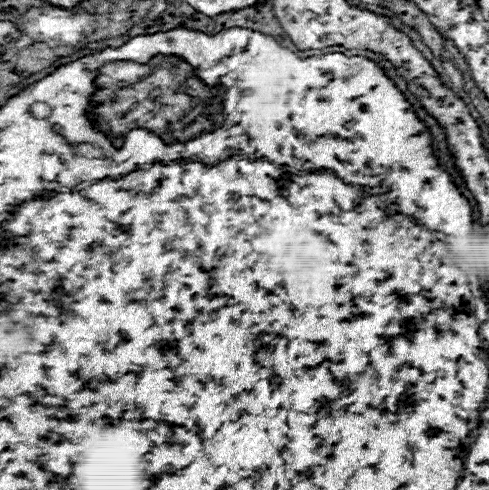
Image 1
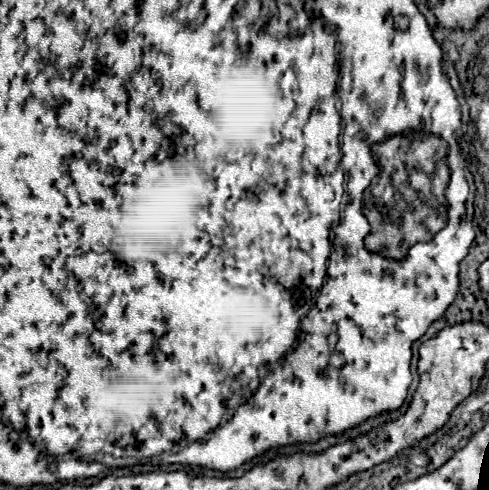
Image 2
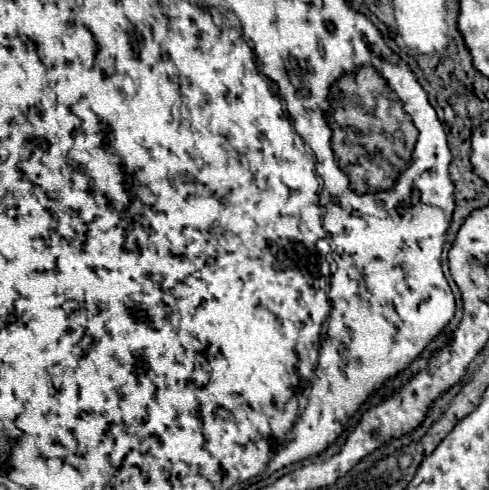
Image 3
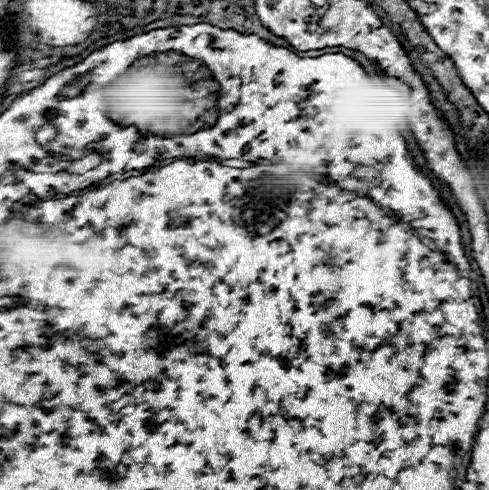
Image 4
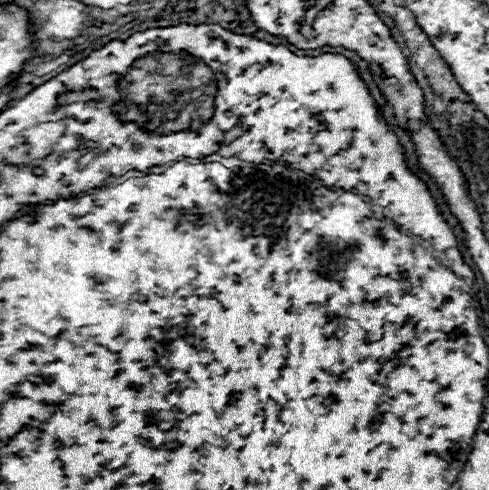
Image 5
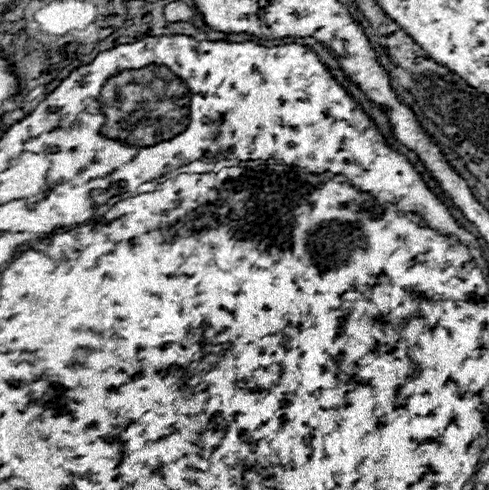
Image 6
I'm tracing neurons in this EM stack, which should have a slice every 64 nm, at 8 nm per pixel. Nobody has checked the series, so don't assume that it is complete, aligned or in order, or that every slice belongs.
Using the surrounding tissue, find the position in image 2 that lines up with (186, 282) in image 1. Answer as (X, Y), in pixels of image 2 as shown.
(222, 180)

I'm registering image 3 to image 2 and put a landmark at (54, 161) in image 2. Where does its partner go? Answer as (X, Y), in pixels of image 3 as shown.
(36, 254)

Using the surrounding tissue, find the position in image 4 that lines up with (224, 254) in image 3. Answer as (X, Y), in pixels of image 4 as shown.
(249, 267)

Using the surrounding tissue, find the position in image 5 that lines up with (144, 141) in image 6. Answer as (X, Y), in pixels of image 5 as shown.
(163, 126)

